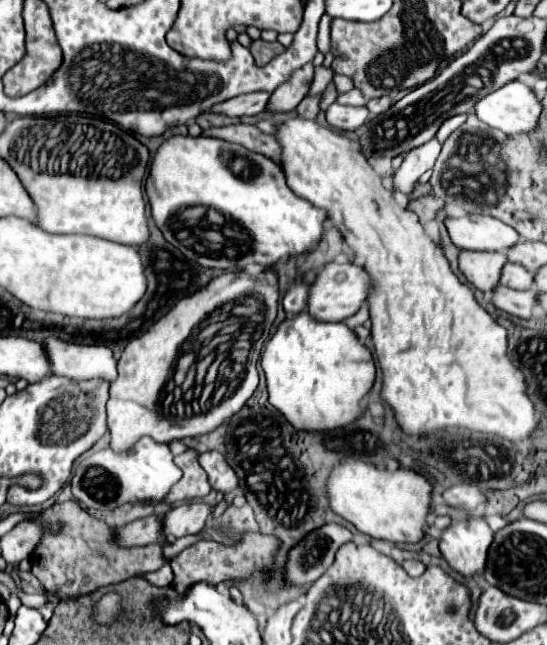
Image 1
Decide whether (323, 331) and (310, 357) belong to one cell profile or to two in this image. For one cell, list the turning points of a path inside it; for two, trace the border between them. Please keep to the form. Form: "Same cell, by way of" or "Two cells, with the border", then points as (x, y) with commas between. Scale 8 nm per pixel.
Same cell, by way of (313, 341)

